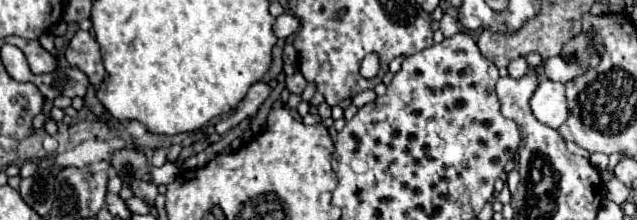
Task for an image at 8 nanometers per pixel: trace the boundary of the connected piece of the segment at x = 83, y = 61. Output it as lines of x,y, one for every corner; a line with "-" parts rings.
76,31
66,49
66,61
80,71
84,71
90,79
90,85
98,87
104,79
104,67
100,61
100,45
90,35
90,31

